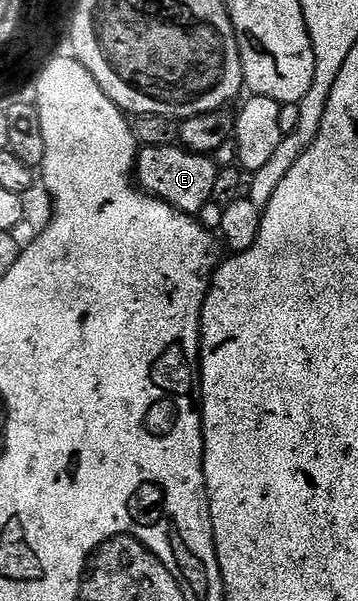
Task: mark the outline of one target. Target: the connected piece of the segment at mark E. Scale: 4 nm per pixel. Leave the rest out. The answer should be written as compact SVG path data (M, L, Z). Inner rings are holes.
M148 146L140 149L135 165L135 180L150 196L167 202L188 216L197 216L205 207L210 207L215 178L219 171L213 156L200 156L197 152L186 152L180 146Z

